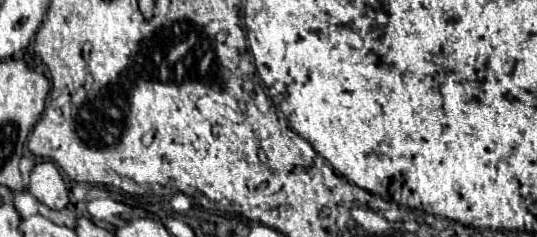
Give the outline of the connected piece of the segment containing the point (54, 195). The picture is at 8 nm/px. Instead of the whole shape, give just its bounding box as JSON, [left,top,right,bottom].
[27,163,69,211]

